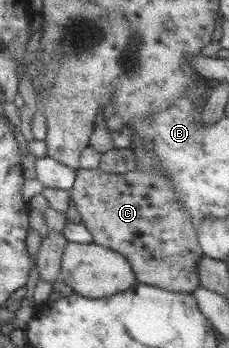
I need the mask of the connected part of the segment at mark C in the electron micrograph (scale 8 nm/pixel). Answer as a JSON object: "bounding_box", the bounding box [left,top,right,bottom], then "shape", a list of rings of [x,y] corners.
{"bounding_box":[70,167,203,294],"shape":[[[98,167],[93,169],[79,169],[75,176],[72,188],[70,191],[70,201],[75,206],[77,213],[81,219],[81,224],[89,231],[92,243],[99,245],[101,247],[107,247],[108,249],[117,251],[120,255],[125,257],[125,260],[132,267],[133,274],[135,275],[137,283],[143,283],[145,285],[151,285],[153,287],[159,287],[160,289],[173,292],[182,292],[187,294],[192,294],[192,292],[201,285],[198,281],[198,273],[196,271],[196,263],[199,260],[199,257],[203,257],[201,249],[198,247],[196,239],[195,225],[196,222],[191,220],[191,217],[185,213],[185,209],[179,207],[179,201],[177,201],[177,191],[173,189],[169,177],[159,171],[159,169],[133,169],[129,172],[121,173],[115,175],[113,173],[105,173],[101,171]]]}

